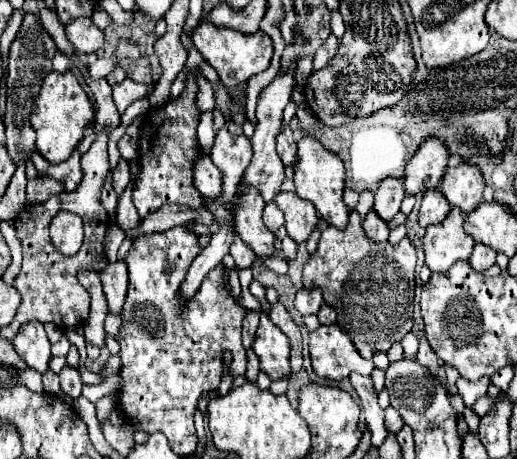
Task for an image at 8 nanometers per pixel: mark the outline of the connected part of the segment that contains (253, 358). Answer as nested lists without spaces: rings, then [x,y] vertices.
[[[247,351],[247,373],[245,377],[249,381],[255,381],[259,375],[259,365],[257,365],[257,355],[253,351]]]

